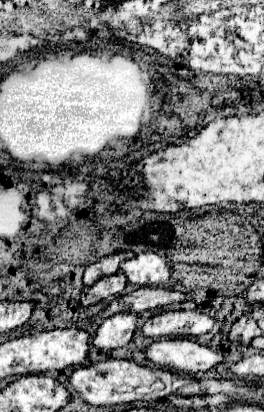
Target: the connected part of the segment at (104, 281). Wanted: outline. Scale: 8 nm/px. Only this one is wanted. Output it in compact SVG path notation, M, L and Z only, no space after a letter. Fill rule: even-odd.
M120 270L118 274L102 276L96 284L92 284L92 286L84 286L84 288L82 288L80 304L82 304L82 306L98 304L100 300L106 300L106 298L110 298L110 296L118 296L118 294L122 294L124 288L126 288L126 276L124 276L122 270Z

